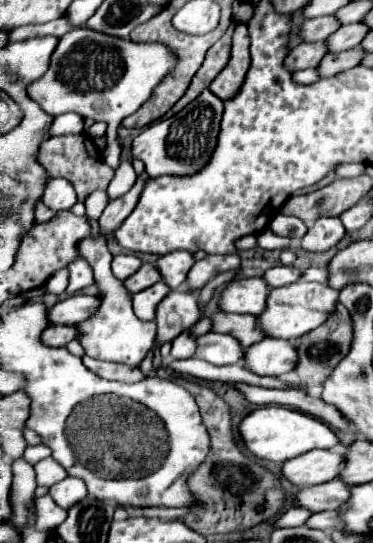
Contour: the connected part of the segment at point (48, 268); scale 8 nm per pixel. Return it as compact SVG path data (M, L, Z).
M58 211L46 223L34 223L20 241L16 251L16 291L26 293L46 285L46 281L58 271L64 269L70 261L78 257L76 245L82 237L90 235L90 225L86 217L76 217L70 211Z

